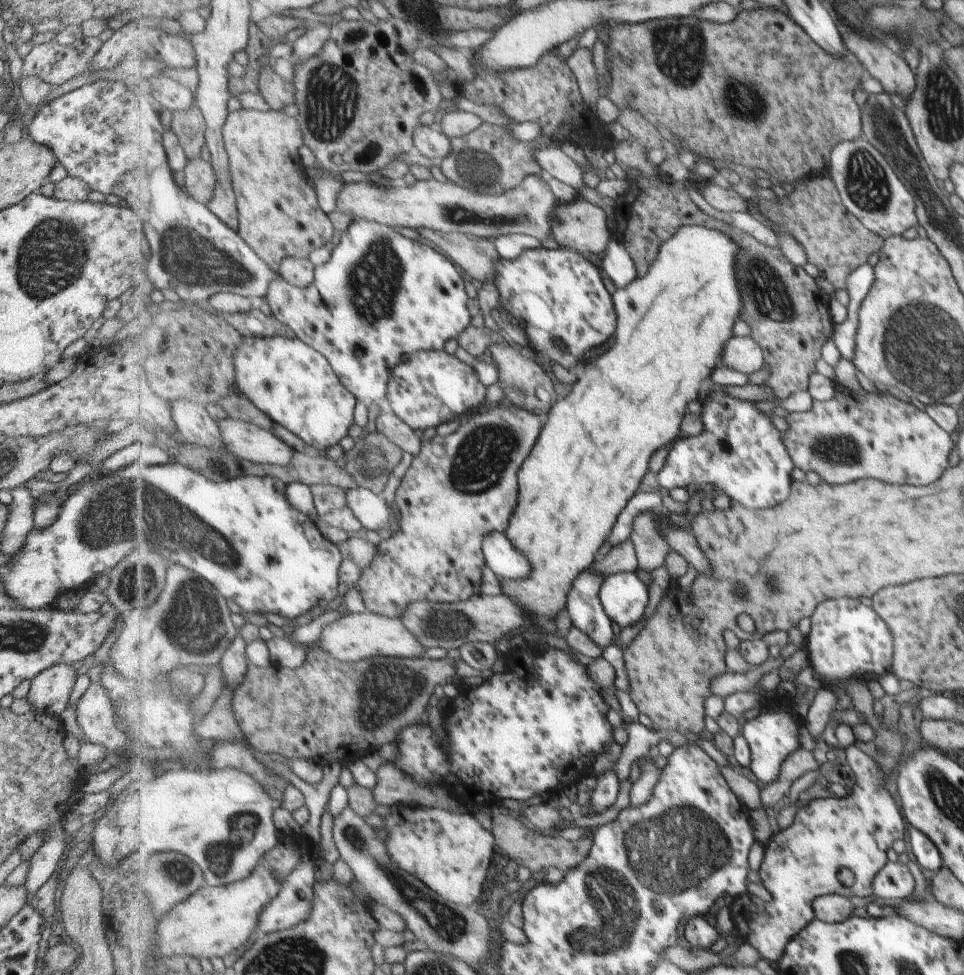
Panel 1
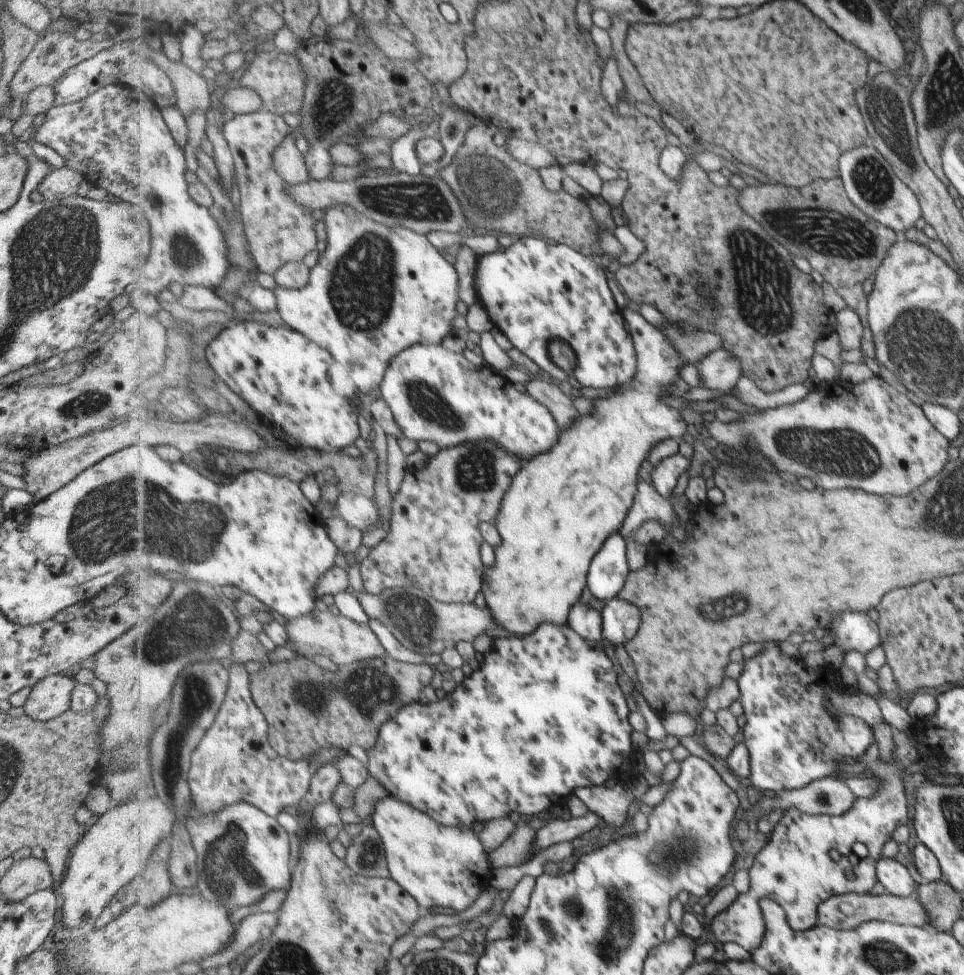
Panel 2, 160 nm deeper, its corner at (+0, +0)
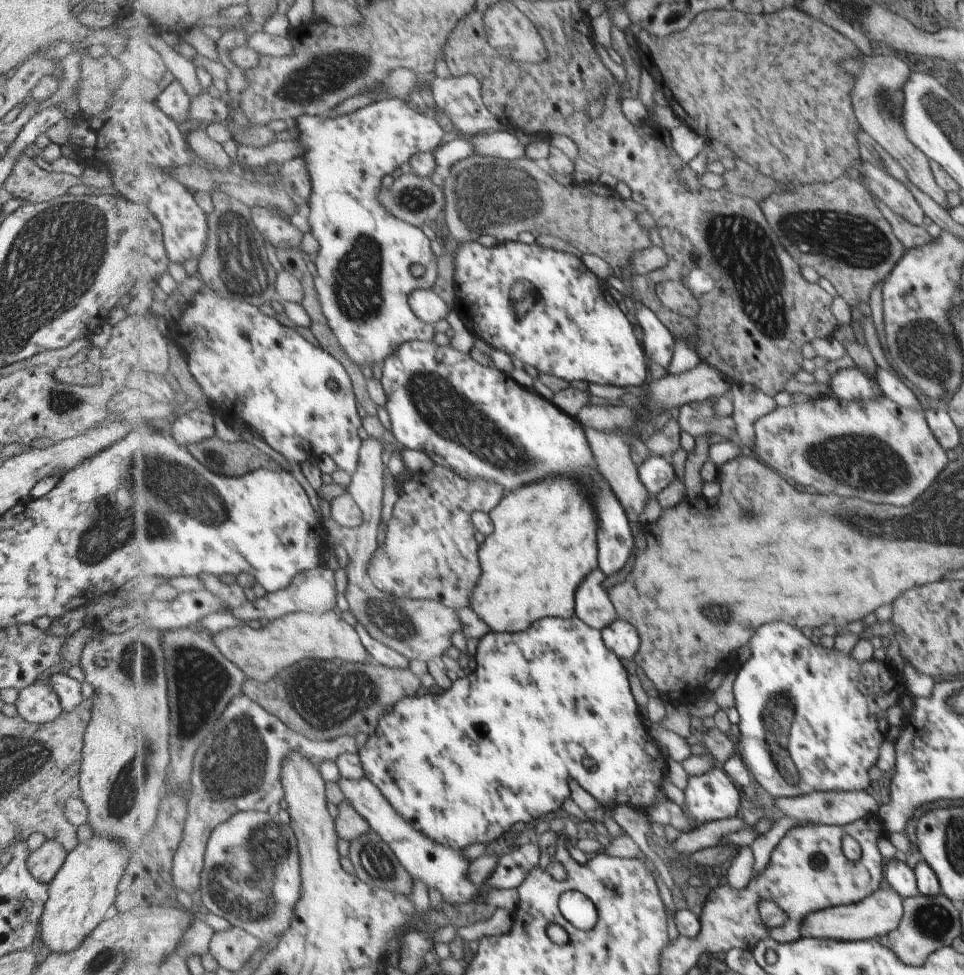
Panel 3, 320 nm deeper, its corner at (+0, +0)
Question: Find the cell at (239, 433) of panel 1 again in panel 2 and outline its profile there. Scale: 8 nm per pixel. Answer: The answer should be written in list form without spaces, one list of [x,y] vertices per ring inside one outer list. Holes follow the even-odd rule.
[[[149,415],[146,419],[138,416],[134,422],[128,419],[120,420],[103,429],[91,431],[77,439],[59,445],[50,445],[45,449],[35,451],[33,456],[26,457],[23,462],[25,474],[22,478],[25,482],[25,490],[33,496],[34,504],[36,504],[49,494],[60,490],[65,484],[76,478],[76,475],[98,464],[106,456],[136,443],[153,446],[179,446],[180,450],[184,450],[186,454],[194,452],[202,446],[210,445],[232,448],[232,450],[248,452],[248,454],[256,454],[262,449],[270,449],[266,445],[266,440],[263,440],[258,432],[254,432],[252,428],[247,428],[244,424],[238,424],[238,422],[234,422],[226,416],[210,415],[199,421],[182,421],[168,415]]]

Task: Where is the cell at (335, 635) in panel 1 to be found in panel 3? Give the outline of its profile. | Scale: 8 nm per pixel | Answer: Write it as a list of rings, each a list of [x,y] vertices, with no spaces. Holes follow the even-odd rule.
[[[334,610],[325,613],[309,613],[299,612],[290,613],[286,616],[278,618],[278,620],[270,621],[266,626],[254,628],[254,626],[244,625],[231,627],[224,631],[220,631],[214,636],[215,643],[220,650],[232,661],[237,664],[244,672],[248,679],[254,678],[258,682],[268,682],[272,678],[276,678],[280,673],[291,666],[299,665],[302,661],[333,661],[341,658],[344,662],[364,663],[368,658],[367,646],[364,644],[363,638],[360,636],[357,627],[348,624],[338,612]]]

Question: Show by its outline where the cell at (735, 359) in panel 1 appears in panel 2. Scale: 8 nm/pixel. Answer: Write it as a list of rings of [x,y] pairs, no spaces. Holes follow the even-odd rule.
[[[726,348],[710,353],[702,362],[699,386],[721,390],[723,393],[732,392],[738,386],[738,379],[744,375],[742,364],[744,362],[739,356],[733,355]]]

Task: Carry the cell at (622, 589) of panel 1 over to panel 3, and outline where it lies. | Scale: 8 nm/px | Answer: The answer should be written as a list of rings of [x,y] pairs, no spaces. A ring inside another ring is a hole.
[[[619,618],[615,623],[603,629],[603,633],[607,645],[615,650],[620,658],[635,660],[639,655],[642,640],[636,626],[632,626],[628,620]]]

